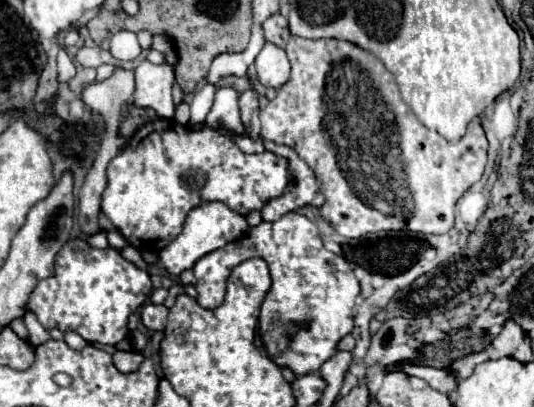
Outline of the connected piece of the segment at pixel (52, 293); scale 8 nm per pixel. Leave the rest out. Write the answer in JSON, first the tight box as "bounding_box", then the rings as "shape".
{"bounding_box":[29,238,153,344],"shape":[[[75,238],[63,244],[55,256],[55,274],[41,280],[29,296],[29,308],[45,328],[69,328],[87,342],[117,344],[127,336],[129,314],[147,300],[153,284],[145,270],[125,260],[113,248],[91,248],[85,240]]]}

